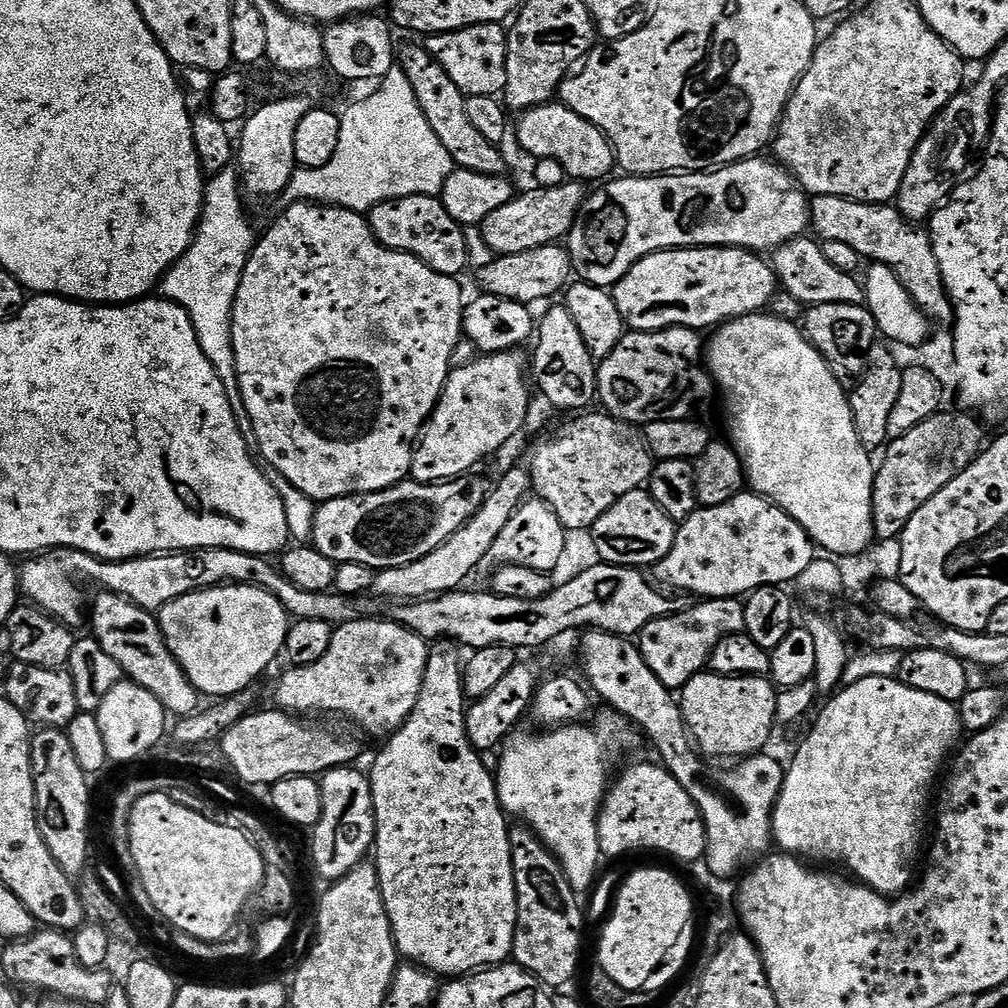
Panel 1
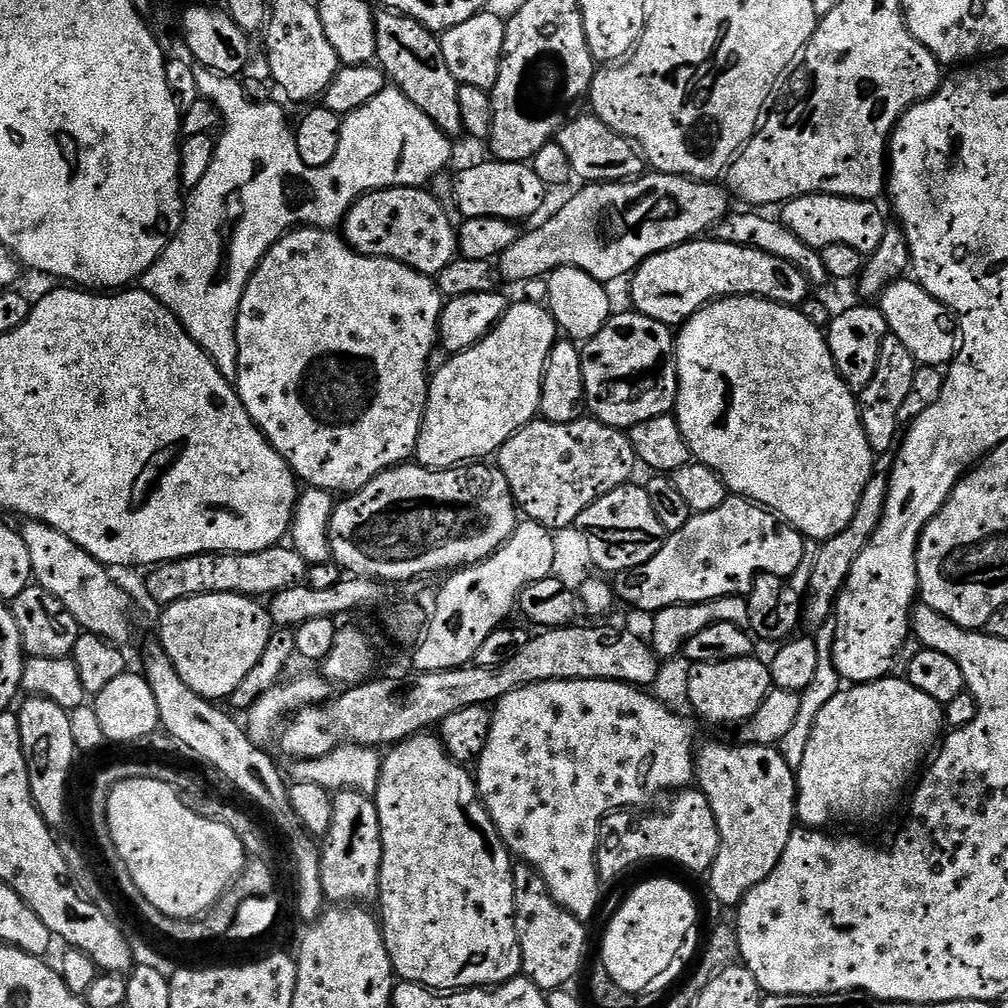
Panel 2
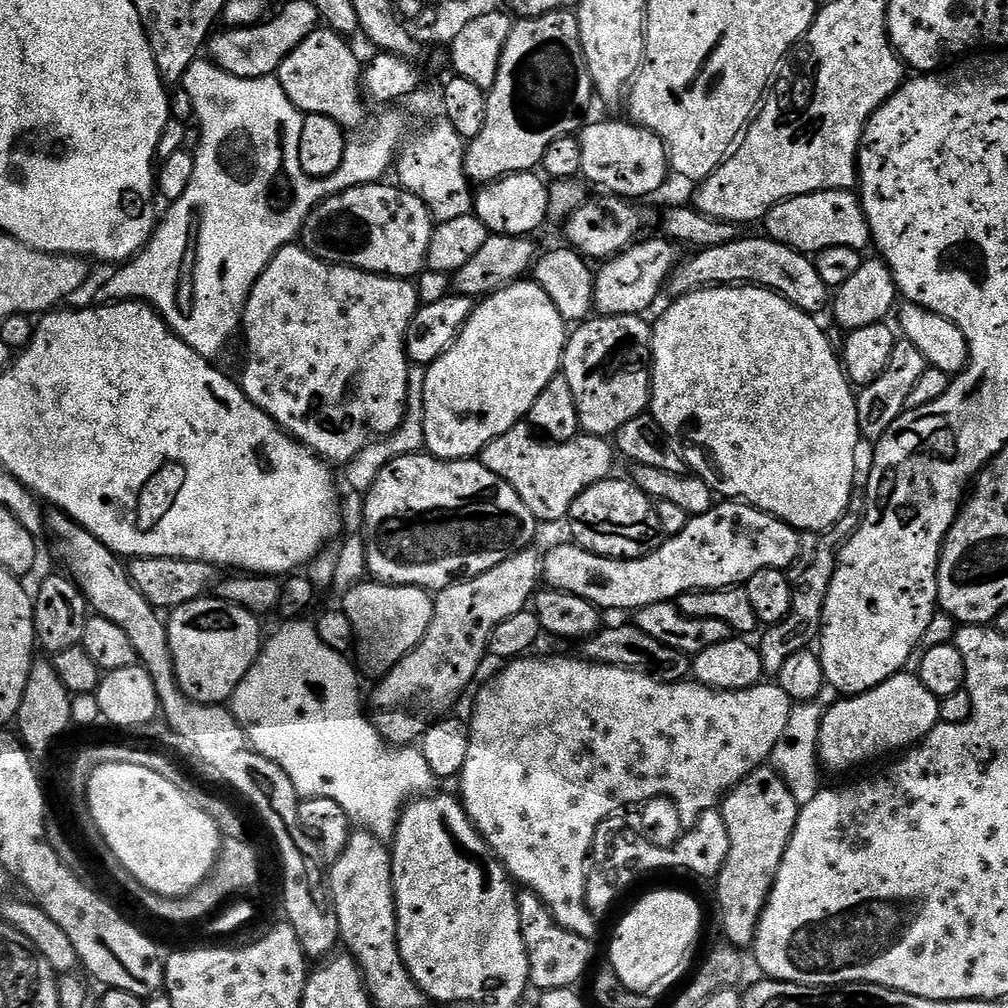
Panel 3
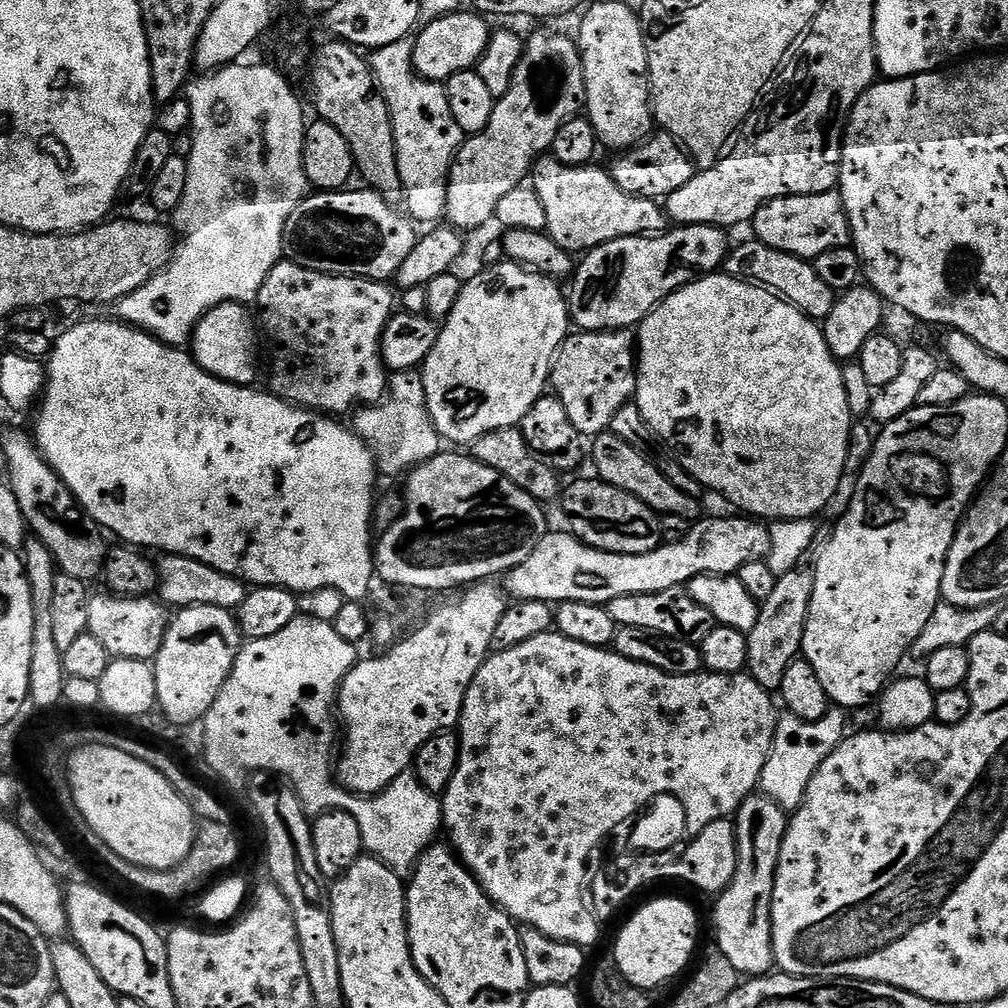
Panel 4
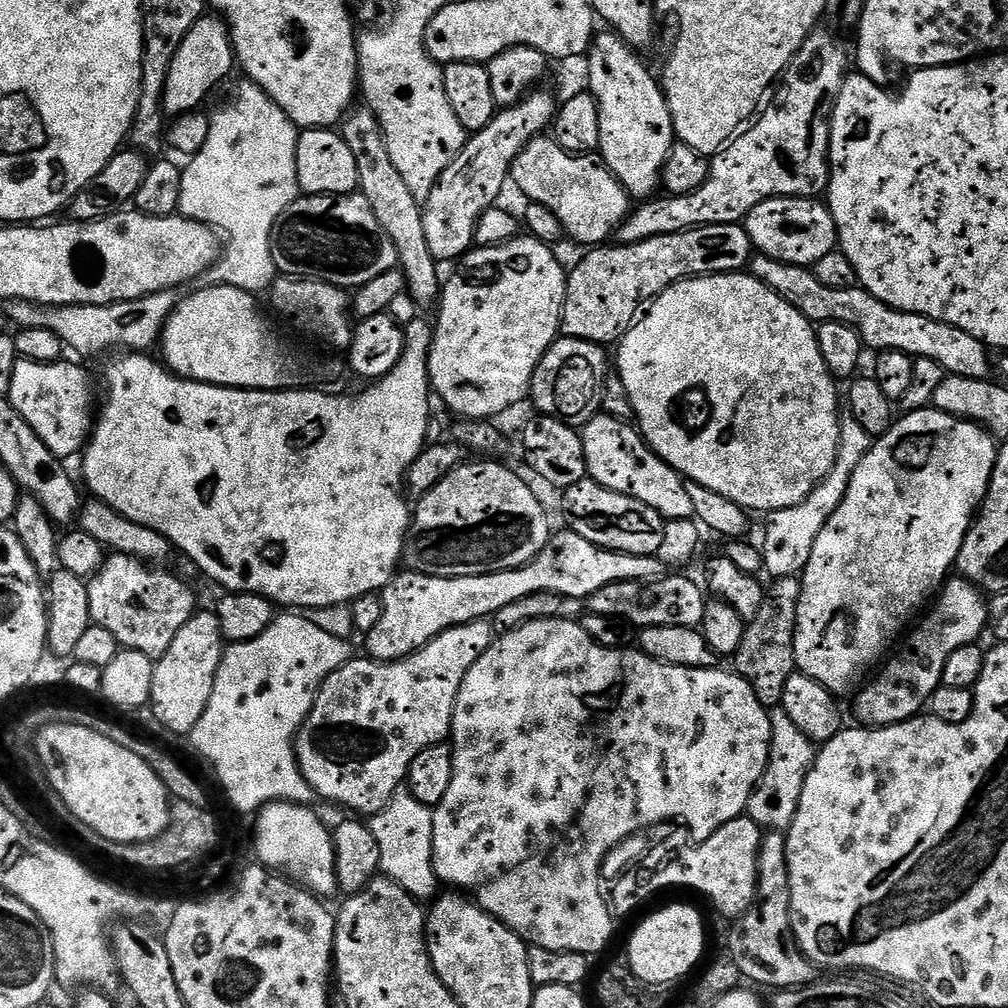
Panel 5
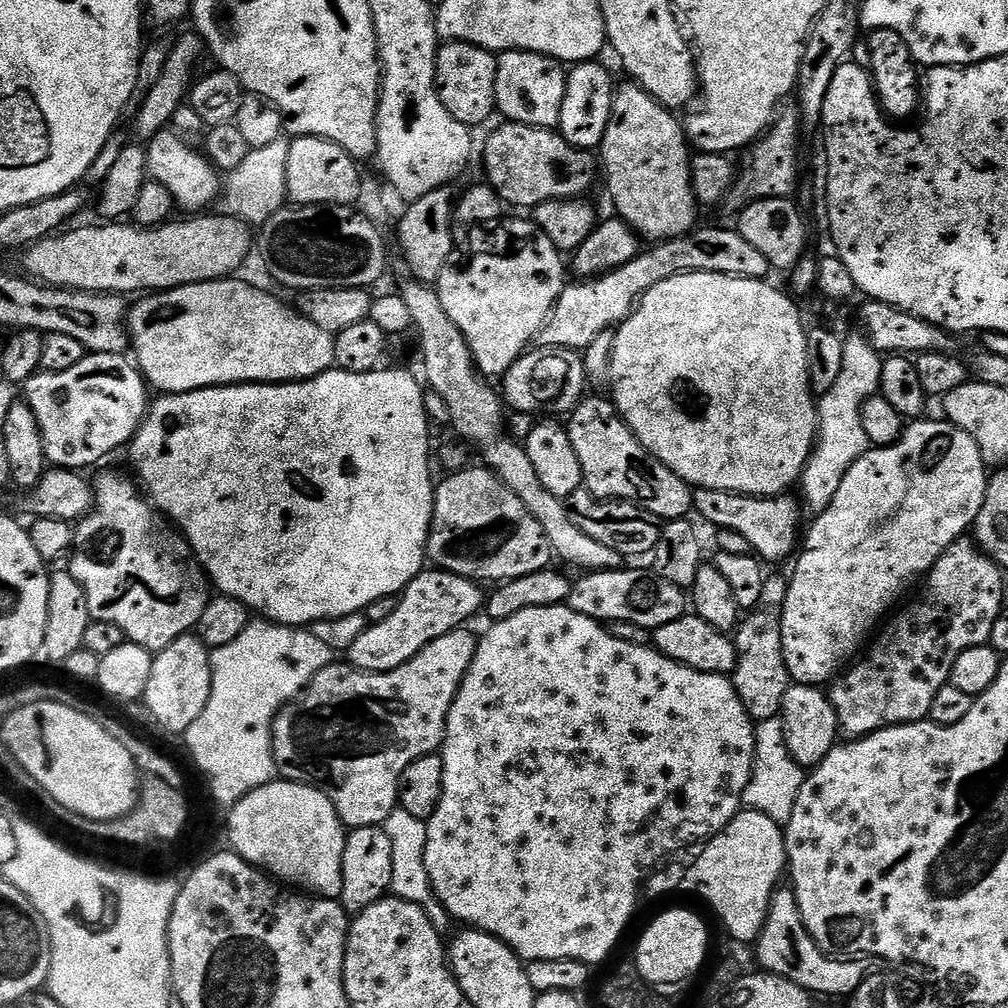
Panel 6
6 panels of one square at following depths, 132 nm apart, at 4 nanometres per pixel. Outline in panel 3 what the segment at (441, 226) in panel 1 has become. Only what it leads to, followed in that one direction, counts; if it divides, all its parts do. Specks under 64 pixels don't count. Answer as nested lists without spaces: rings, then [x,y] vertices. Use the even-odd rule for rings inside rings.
[[[377,182],[363,184],[357,188],[347,188],[336,196],[323,200],[312,209],[304,223],[302,246],[310,254],[328,264],[341,264],[347,268],[357,268],[363,272],[376,272],[379,276],[399,276],[415,278],[425,271],[428,251],[432,241],[434,221],[426,206],[414,194],[395,183]]]

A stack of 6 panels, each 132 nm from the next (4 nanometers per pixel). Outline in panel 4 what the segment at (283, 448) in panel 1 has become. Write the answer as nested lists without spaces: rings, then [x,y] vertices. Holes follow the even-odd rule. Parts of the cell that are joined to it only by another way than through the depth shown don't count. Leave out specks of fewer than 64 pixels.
[[[287,258],[281,259],[280,263],[273,266],[270,274],[266,274],[266,282],[262,282],[262,290],[258,290],[254,301],[255,307],[260,307],[260,316],[258,312],[259,323],[262,325],[263,331],[264,328],[268,331],[268,336],[272,339],[273,346],[276,347],[276,365],[272,368],[271,395],[279,396],[280,399],[287,400],[289,404],[294,404],[298,408],[311,408],[313,412],[325,414],[340,414],[336,412],[348,414],[363,405],[380,404],[388,391],[390,375],[384,366],[383,358],[380,357],[380,339],[384,333],[386,322],[391,318],[394,311],[393,289],[391,287],[388,289],[388,287],[387,283],[378,280],[365,280],[363,276],[331,276],[314,270],[306,270],[306,266],[298,266]]]

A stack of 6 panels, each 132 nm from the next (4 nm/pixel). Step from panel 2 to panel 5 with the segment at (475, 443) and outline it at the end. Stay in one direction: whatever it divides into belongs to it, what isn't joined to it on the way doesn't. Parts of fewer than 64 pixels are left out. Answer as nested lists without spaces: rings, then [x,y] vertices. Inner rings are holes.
[[[524,234],[521,235],[519,238],[515,240],[508,241],[507,244],[503,246],[493,246],[491,248],[486,248],[480,251],[477,251],[477,256],[475,254],[469,254],[463,257],[462,263],[459,265],[461,266],[460,269],[457,270],[456,273],[453,274],[452,277],[447,277],[446,283],[443,285],[442,291],[438,297],[438,309],[440,308],[440,317],[437,320],[434,320],[434,331],[432,334],[432,349],[430,350],[430,354],[428,355],[428,382],[433,393],[436,392],[440,395],[440,400],[442,403],[445,404],[446,407],[449,408],[450,411],[453,412],[453,417],[456,418],[463,418],[466,420],[486,420],[491,421],[493,418],[492,416],[500,416],[503,414],[507,408],[512,408],[515,406],[516,403],[519,402],[520,399],[527,397],[529,395],[531,386],[532,386],[532,378],[534,376],[534,370],[538,366],[538,362],[542,362],[542,358],[546,354],[546,350],[550,350],[550,346],[557,340],[557,338],[561,335],[562,329],[560,327],[560,319],[562,318],[562,314],[564,313],[564,299],[566,298],[566,290],[568,289],[568,277],[566,275],[566,268],[563,268],[560,265],[560,260],[558,257],[555,256],[553,249],[549,247],[547,244],[543,244],[541,240],[537,240],[535,236],[531,234]]]

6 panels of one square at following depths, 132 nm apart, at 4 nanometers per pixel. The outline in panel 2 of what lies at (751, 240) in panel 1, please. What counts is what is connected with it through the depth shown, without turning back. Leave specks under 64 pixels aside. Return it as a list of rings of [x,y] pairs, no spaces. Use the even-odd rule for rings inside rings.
[[[655,170],[641,174],[634,180],[588,182],[583,187],[545,224],[538,225],[525,236],[524,233],[517,235],[514,246],[498,257],[498,276],[501,281],[520,284],[523,280],[536,280],[539,276],[541,279],[555,268],[581,268],[594,279],[605,282],[620,280],[624,275],[625,279],[648,257],[703,237],[707,228],[708,231],[715,229],[716,223],[730,211],[729,193],[719,183],[690,180],[687,176],[671,176]]]

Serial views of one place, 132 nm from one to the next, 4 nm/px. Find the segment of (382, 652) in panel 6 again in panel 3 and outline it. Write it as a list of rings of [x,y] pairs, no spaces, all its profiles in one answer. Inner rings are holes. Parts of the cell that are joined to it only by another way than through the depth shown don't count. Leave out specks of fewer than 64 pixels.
[[[720,502],[706,514],[691,517],[682,534],[667,537],[651,554],[637,560],[615,560],[609,556],[599,556],[586,551],[575,542],[560,544],[548,553],[543,553],[542,580],[547,587],[578,594],[578,598],[586,598],[586,602],[596,605],[601,610],[635,610],[675,601],[687,592],[709,592],[715,588],[744,586],[750,578],[754,578],[754,574],[758,574],[758,570],[791,569],[800,556],[800,535],[797,529],[792,528],[784,520],[771,516],[769,512],[752,508],[743,502]]]

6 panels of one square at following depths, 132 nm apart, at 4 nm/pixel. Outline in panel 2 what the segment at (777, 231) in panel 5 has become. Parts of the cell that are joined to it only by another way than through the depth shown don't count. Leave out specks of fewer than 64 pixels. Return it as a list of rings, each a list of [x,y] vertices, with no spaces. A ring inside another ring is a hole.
[[[815,192],[789,200],[779,209],[778,216],[787,228],[802,238],[802,242],[806,242],[806,246],[819,250],[845,244],[854,246],[854,250],[859,252],[871,254],[878,250],[878,242],[882,242],[886,227],[886,219],[878,205],[871,200],[850,200],[847,196],[826,196],[823,192]]]

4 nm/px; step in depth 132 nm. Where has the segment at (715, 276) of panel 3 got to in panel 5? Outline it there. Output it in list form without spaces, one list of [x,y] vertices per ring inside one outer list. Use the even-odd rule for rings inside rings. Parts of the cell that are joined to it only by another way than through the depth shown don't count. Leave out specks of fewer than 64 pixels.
[[[753,255],[750,274],[758,282],[774,290],[774,294],[790,302],[790,306],[794,306],[794,310],[811,320],[813,325],[838,322],[850,326],[860,335],[860,343],[865,349],[876,348],[877,353],[905,352],[913,358],[930,358],[930,362],[938,362],[938,366],[942,366],[947,375],[989,379],[989,349],[984,341],[974,338],[974,334],[966,334],[966,330],[958,330],[958,326],[950,326],[946,322],[938,322],[922,314],[892,308],[859,286],[850,290],[830,290],[830,286],[822,286],[822,282],[814,278],[811,268],[778,262],[769,256]]]

